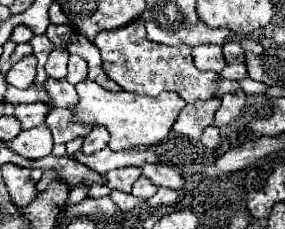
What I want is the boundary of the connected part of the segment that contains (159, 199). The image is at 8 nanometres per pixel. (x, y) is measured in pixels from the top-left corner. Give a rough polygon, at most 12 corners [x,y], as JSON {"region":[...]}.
{"region":[[160,189],[148,199],[152,207],[172,205],[174,189]]}

